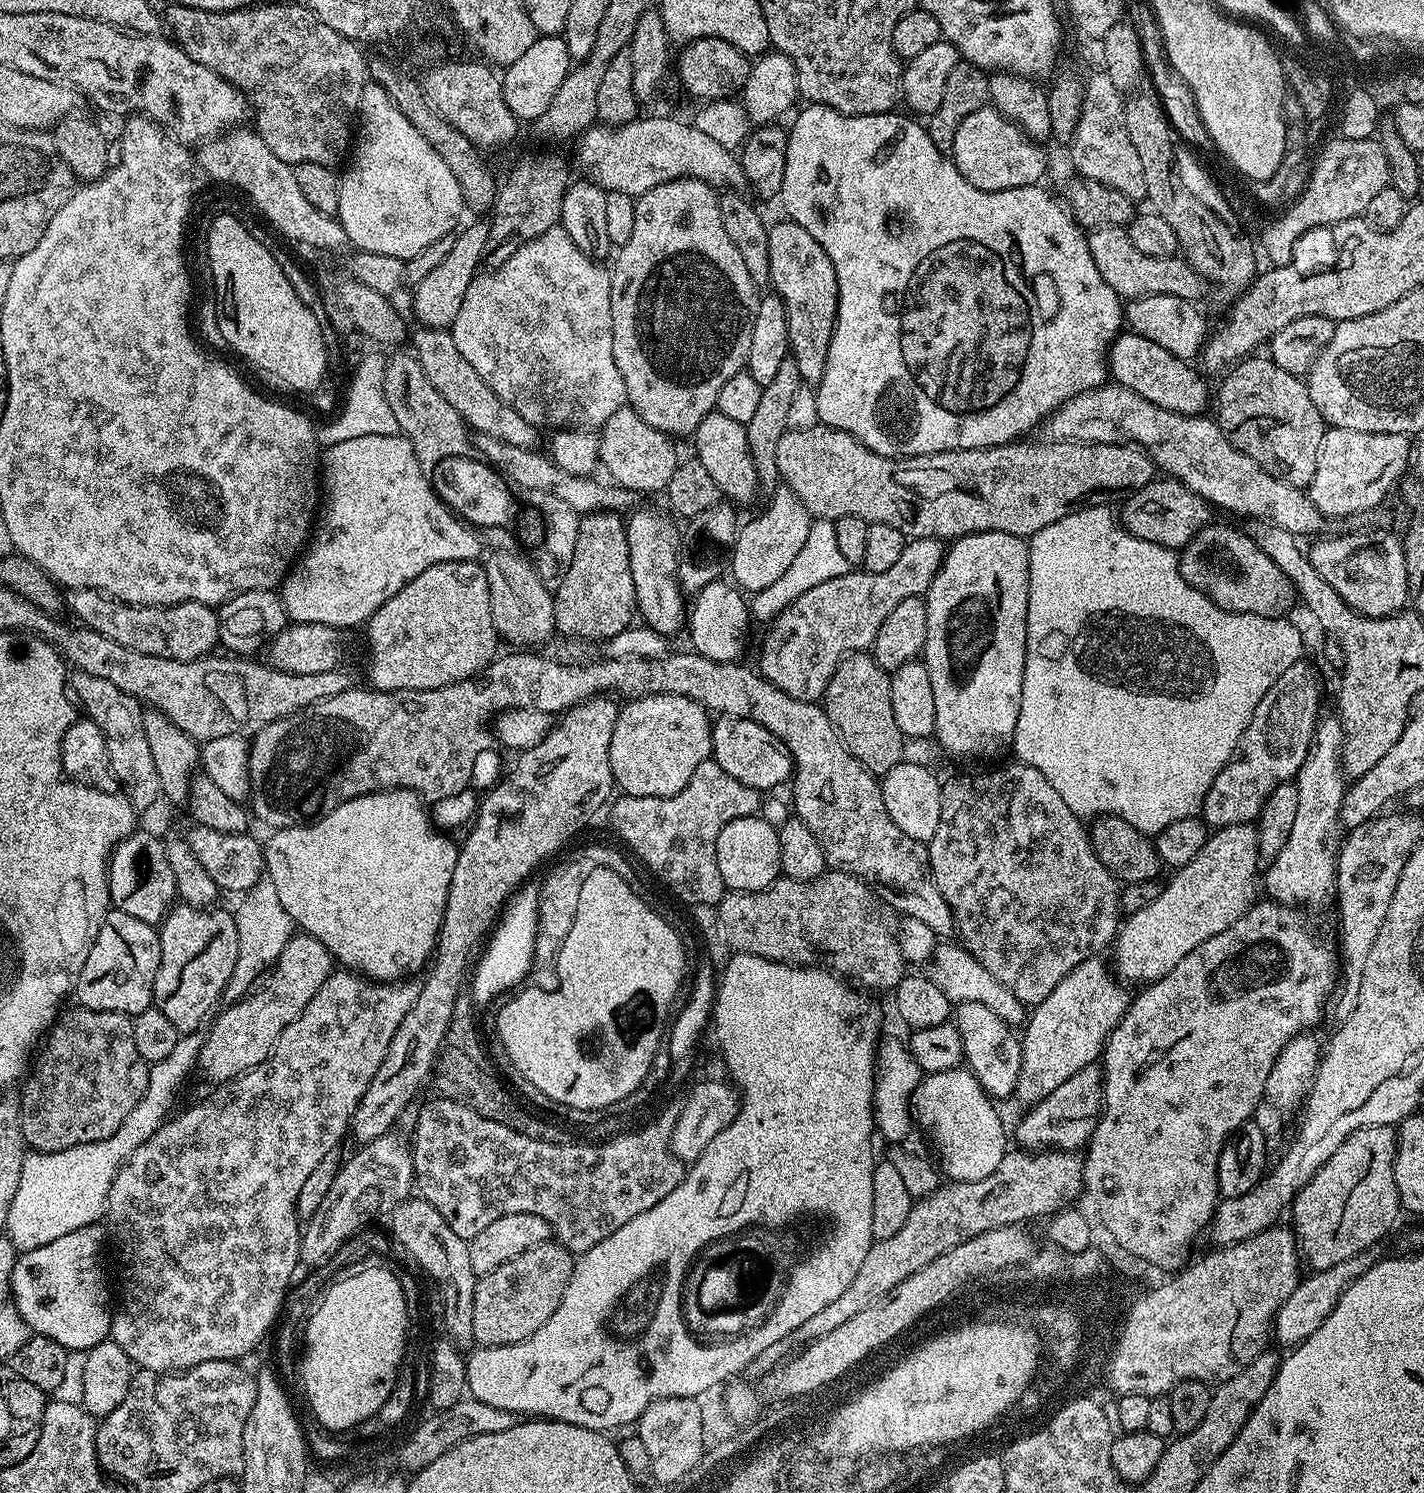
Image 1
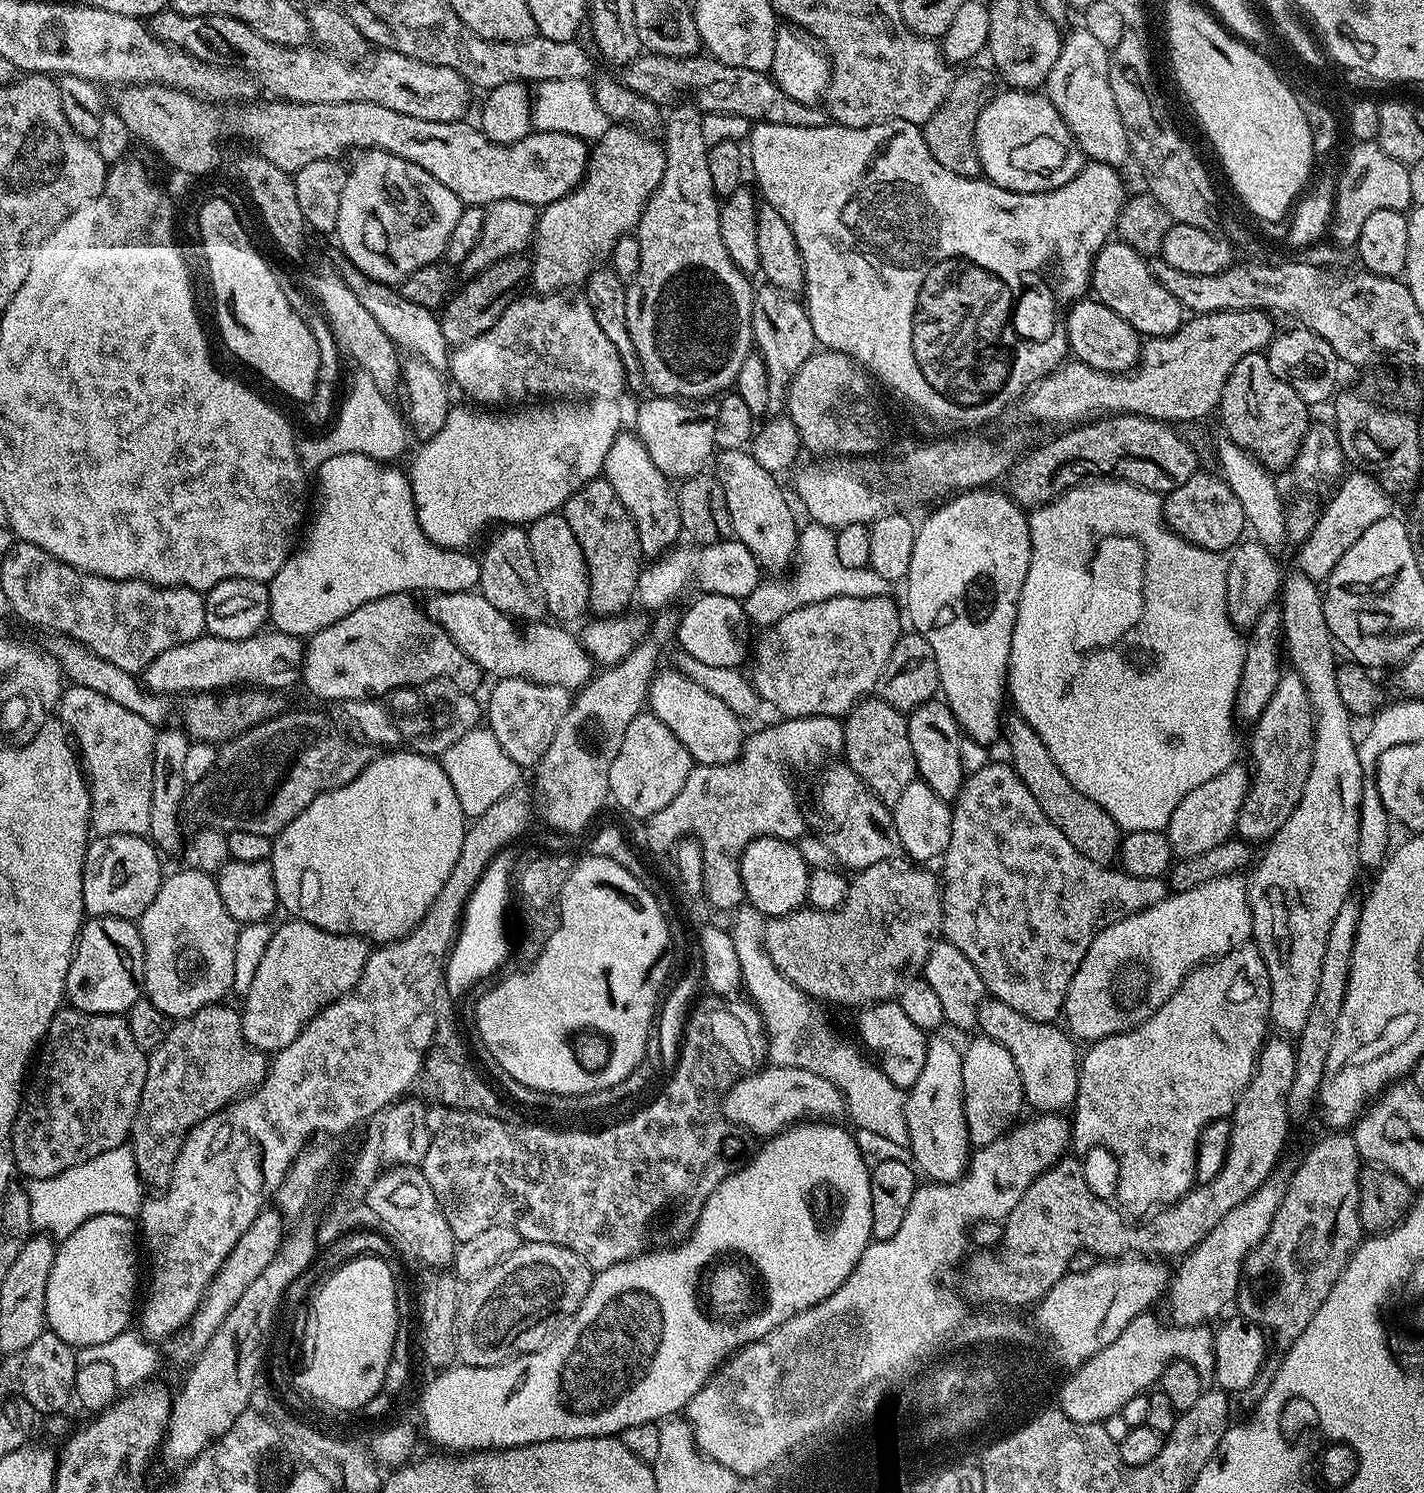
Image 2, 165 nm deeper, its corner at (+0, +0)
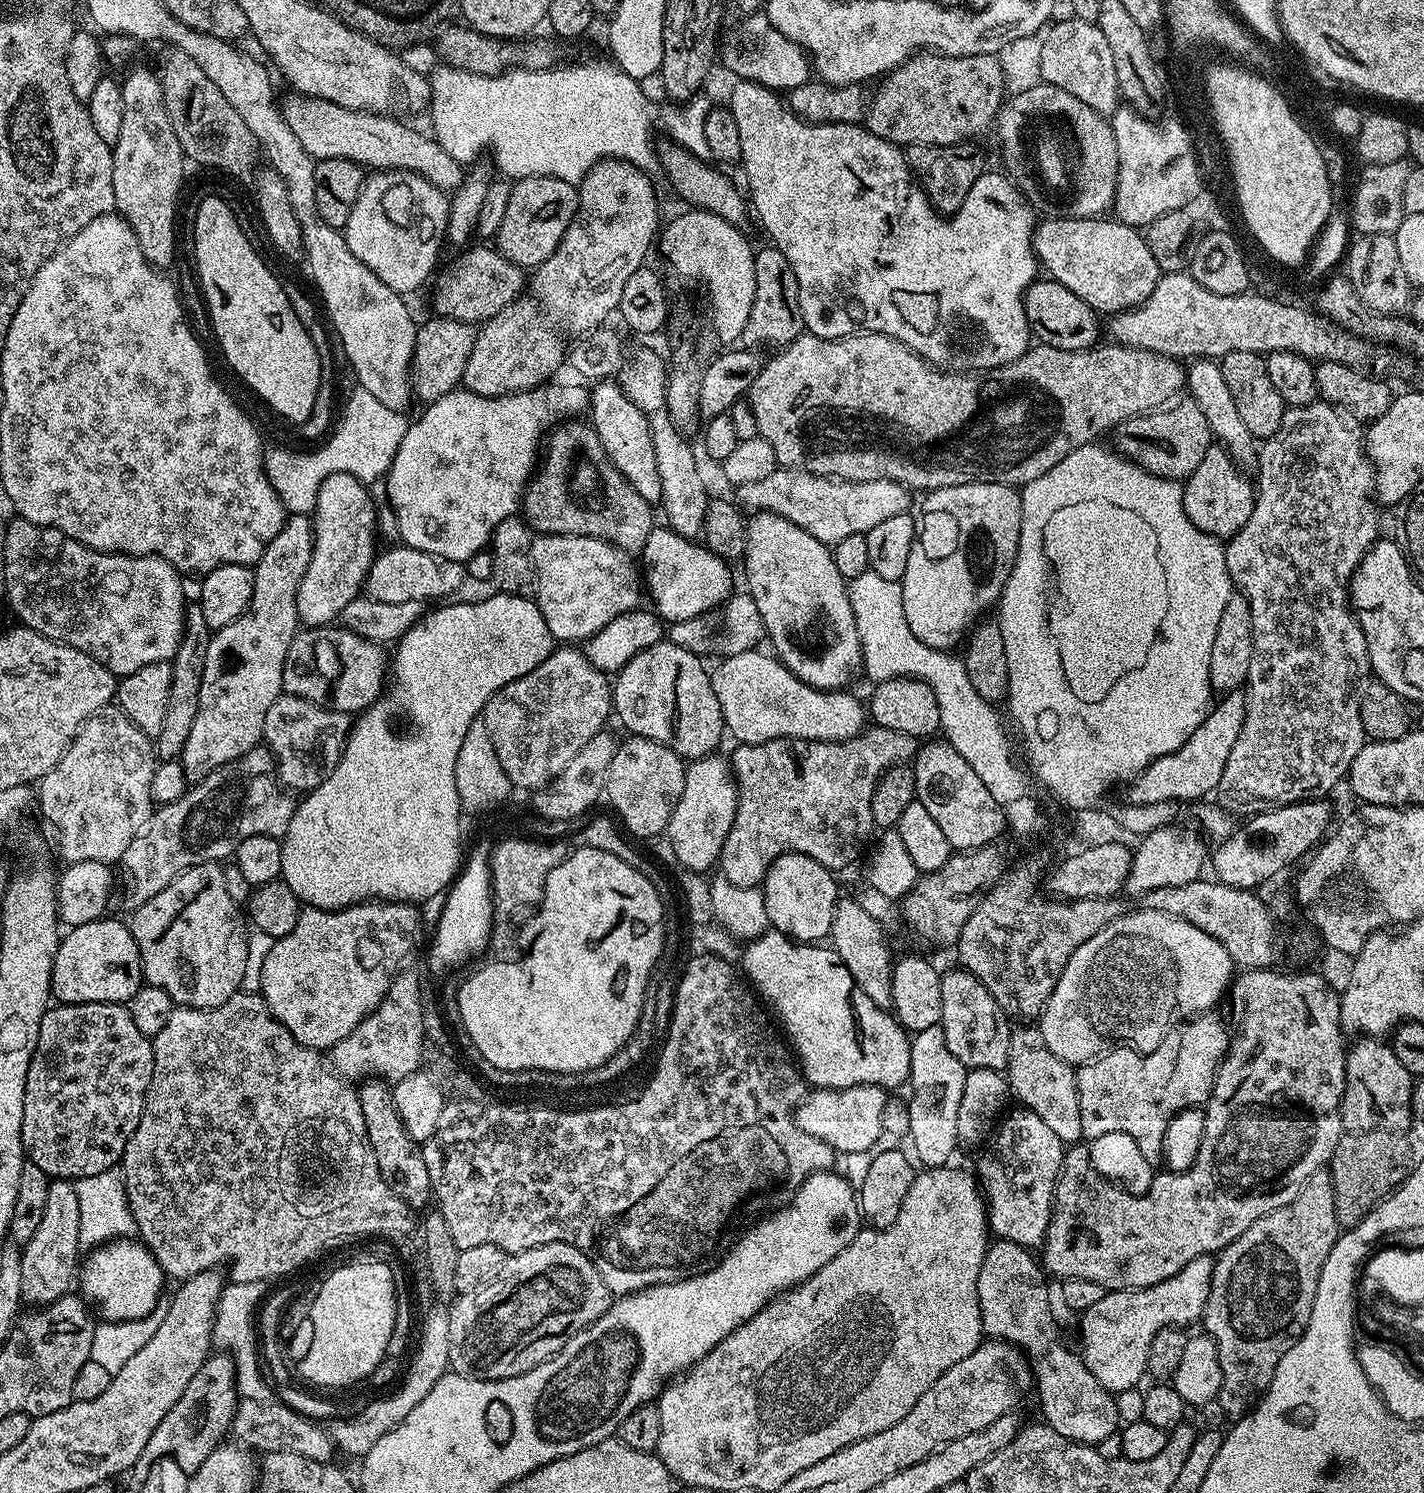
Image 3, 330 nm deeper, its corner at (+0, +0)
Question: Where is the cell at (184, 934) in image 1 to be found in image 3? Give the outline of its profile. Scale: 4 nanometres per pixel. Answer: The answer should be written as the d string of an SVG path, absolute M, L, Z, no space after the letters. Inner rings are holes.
M219 863L187 868L182 875L174 878L174 882L170 882L170 886L166 886L166 890L158 890L154 898L146 901L141 908L135 909L131 916L130 927L140 951L143 979L166 990L173 1005L181 1008L217 1008L235 992L243 989L250 932L246 927L241 905L236 904L226 890L224 868Z

